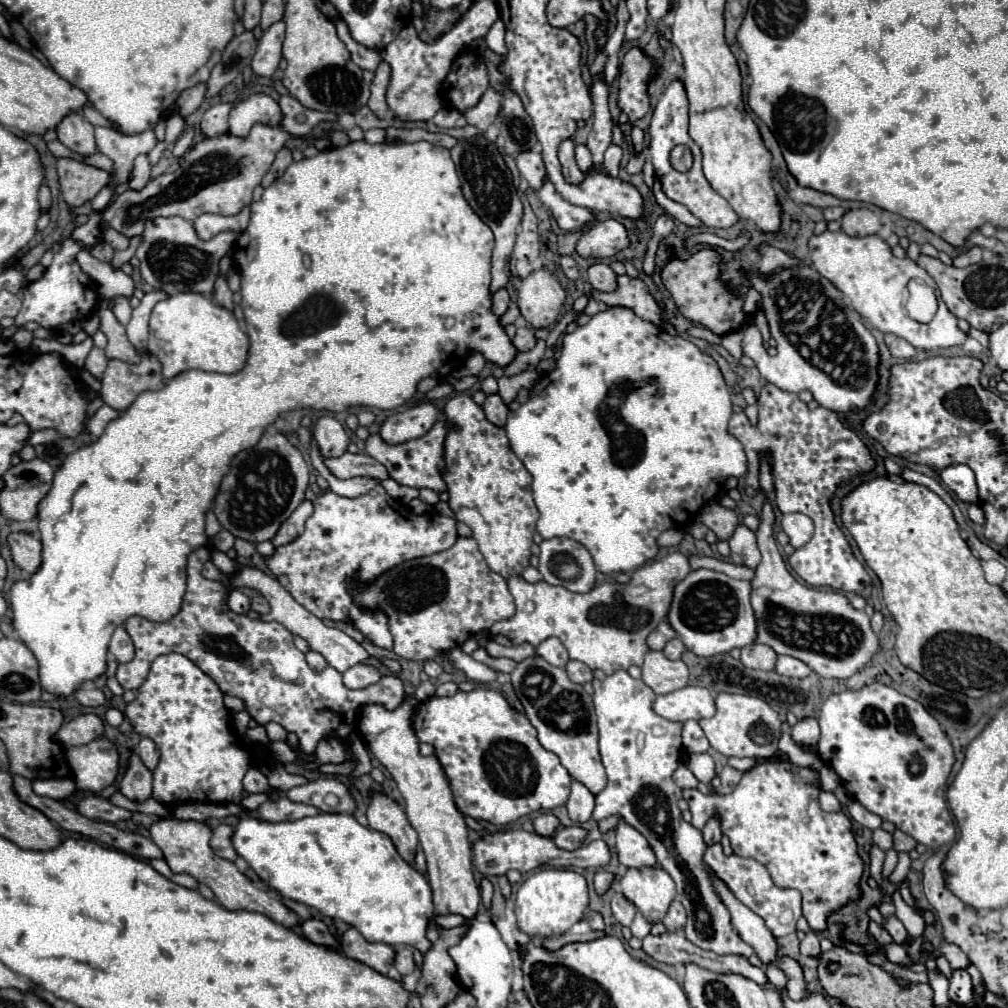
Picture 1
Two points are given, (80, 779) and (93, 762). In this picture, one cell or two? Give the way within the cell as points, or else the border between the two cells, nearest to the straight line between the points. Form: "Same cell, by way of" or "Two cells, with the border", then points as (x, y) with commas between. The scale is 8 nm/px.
Same cell, by way of (88, 771)

